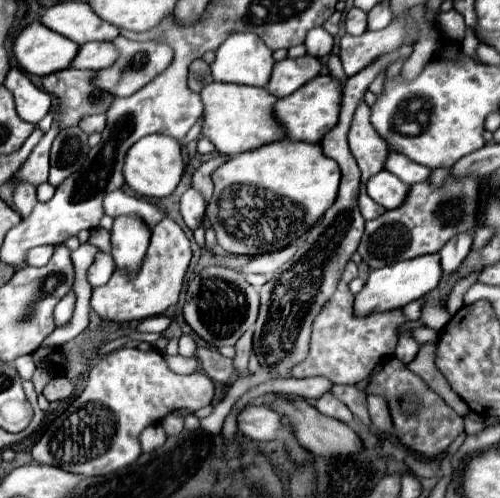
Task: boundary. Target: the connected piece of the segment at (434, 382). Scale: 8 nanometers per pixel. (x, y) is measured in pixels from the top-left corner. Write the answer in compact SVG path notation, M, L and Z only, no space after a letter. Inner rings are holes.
M435 343L419 349L417 357L407 365L407 369L413 371L415 375L419 375L429 385L429 389L433 389L455 413L459 413L459 415L467 413L467 403L459 395L453 393L453 389L449 387L449 383L445 381L441 371L435 367Z

